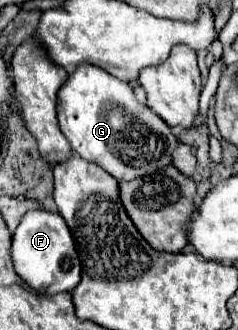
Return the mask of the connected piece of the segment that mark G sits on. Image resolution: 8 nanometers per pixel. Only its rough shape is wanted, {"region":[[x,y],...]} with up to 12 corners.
{"region":[[81,64],[57,114],[73,152],[117,182],[179,146],[127,82]]}

